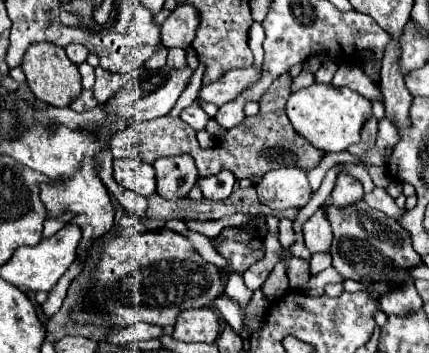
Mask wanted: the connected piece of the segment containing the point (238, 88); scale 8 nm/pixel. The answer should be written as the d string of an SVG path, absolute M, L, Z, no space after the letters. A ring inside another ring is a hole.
M254 65L246 67L246 69L228 71L216 83L210 83L208 87L202 87L198 97L202 101L208 101L208 103L214 103L214 105L222 107L224 103L240 97L242 91L252 87L260 79L260 75L262 75L262 67L254 67Z

